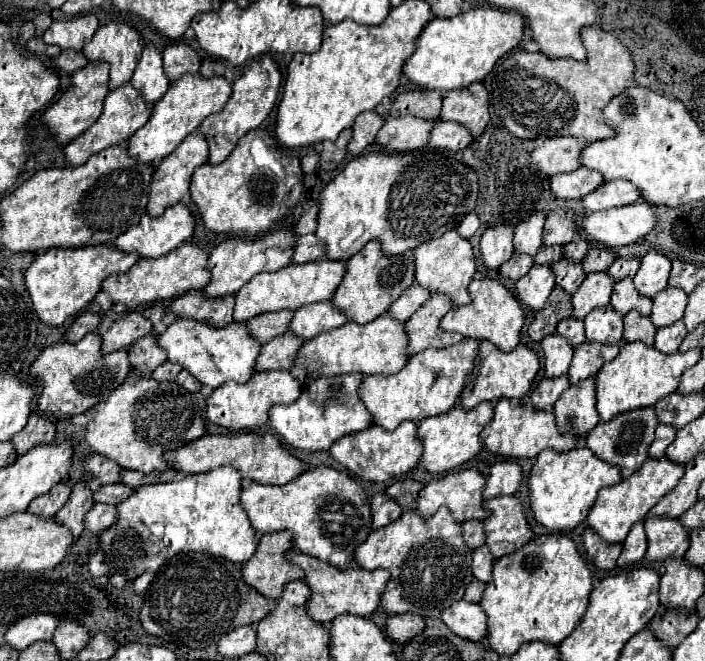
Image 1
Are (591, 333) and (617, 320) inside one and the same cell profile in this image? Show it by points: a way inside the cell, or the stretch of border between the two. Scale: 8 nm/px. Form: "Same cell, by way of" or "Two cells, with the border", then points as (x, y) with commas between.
Same cell, by way of (590, 329), (596, 325), (606, 317)

